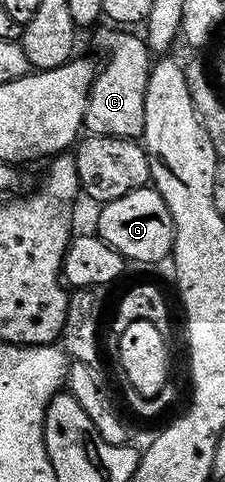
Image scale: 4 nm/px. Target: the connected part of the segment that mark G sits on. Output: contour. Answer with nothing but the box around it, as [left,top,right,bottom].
[96,187,173,265]

